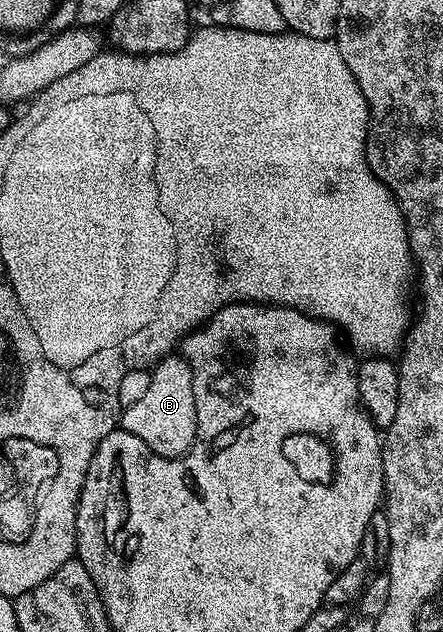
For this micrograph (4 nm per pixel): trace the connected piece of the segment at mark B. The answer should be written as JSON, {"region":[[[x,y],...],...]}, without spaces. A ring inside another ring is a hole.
{"region":[[[172,352],[152,367],[153,372],[143,394],[122,411],[119,424],[122,431],[135,434],[144,445],[160,457],[177,459],[188,453],[197,437],[194,380],[185,357]]]}

